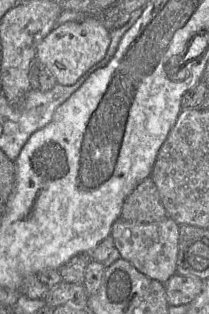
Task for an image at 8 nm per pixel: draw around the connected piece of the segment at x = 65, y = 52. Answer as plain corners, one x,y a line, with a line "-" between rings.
94,16
82,21
57,24
37,47
37,59
53,73
58,84
71,86
93,65
101,61
110,45
110,31

